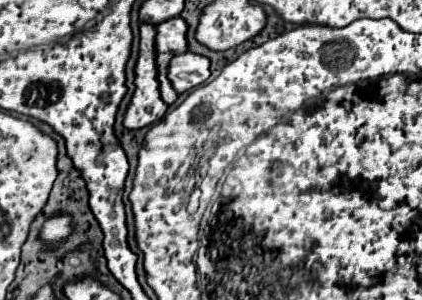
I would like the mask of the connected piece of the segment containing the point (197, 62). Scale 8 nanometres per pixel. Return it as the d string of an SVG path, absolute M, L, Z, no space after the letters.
M198 53L176 55L170 61L168 79L178 93L186 93L194 87L200 87L210 77L210 59Z

